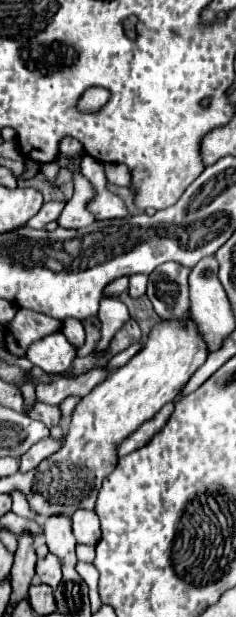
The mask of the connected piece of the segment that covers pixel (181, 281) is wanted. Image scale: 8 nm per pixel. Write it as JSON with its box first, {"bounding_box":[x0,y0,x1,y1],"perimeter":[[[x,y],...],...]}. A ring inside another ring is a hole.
{"bounding_box":[148,262,190,320],"perimeter":[[[164,262],[152,274],[148,274],[148,290],[156,314],[164,320],[186,318],[190,306],[190,288],[188,288],[188,266],[178,262]]]}

